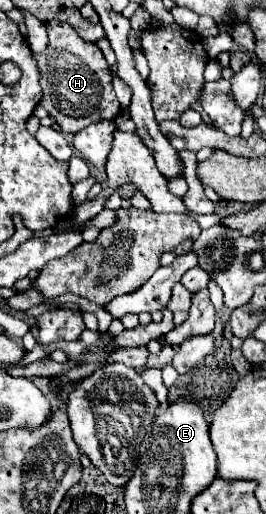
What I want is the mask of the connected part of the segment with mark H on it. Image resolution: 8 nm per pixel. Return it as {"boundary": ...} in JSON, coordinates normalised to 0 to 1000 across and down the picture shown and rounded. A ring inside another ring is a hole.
{"boundary":[[[173,43],[173,58],[188,74],[180,93],[150,105],[128,105],[158,167],[150,206],[248,261],[286,261],[316,245],[376,233],[429,233],[451,222],[451,198],[421,175],[414,128],[376,93],[308,78],[286,58],[241,43]]]}

